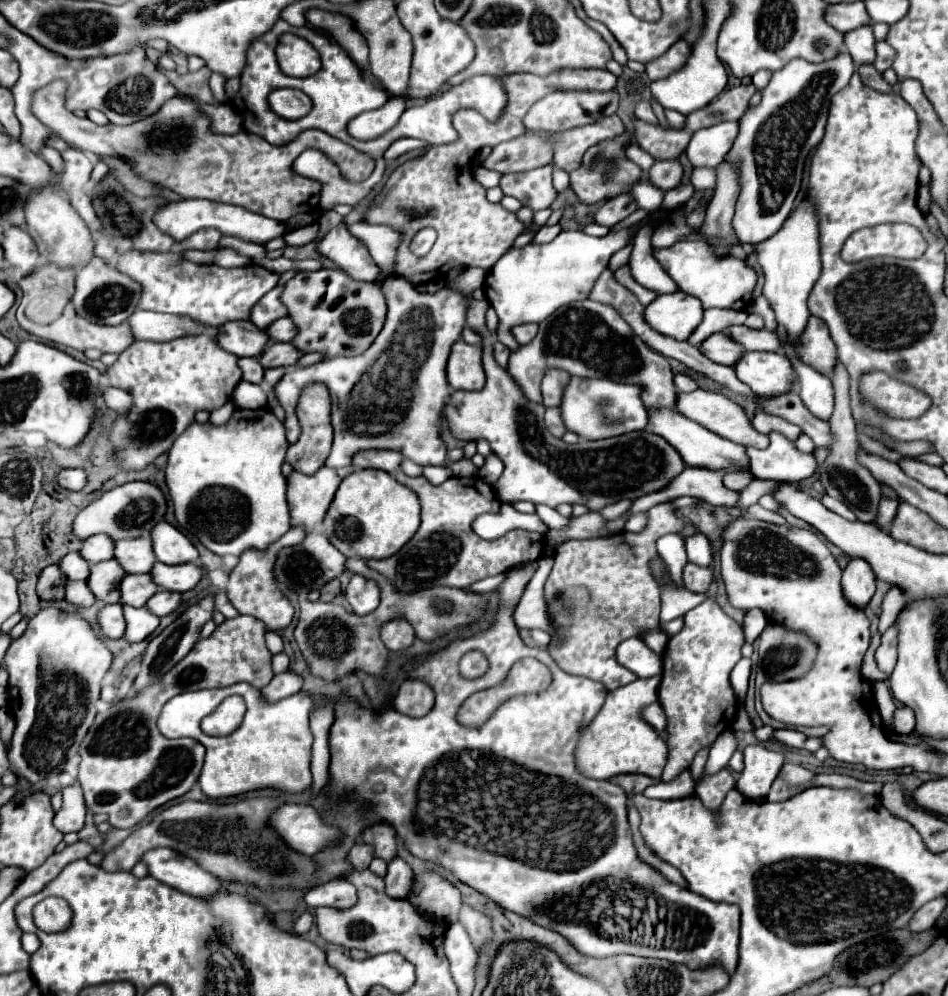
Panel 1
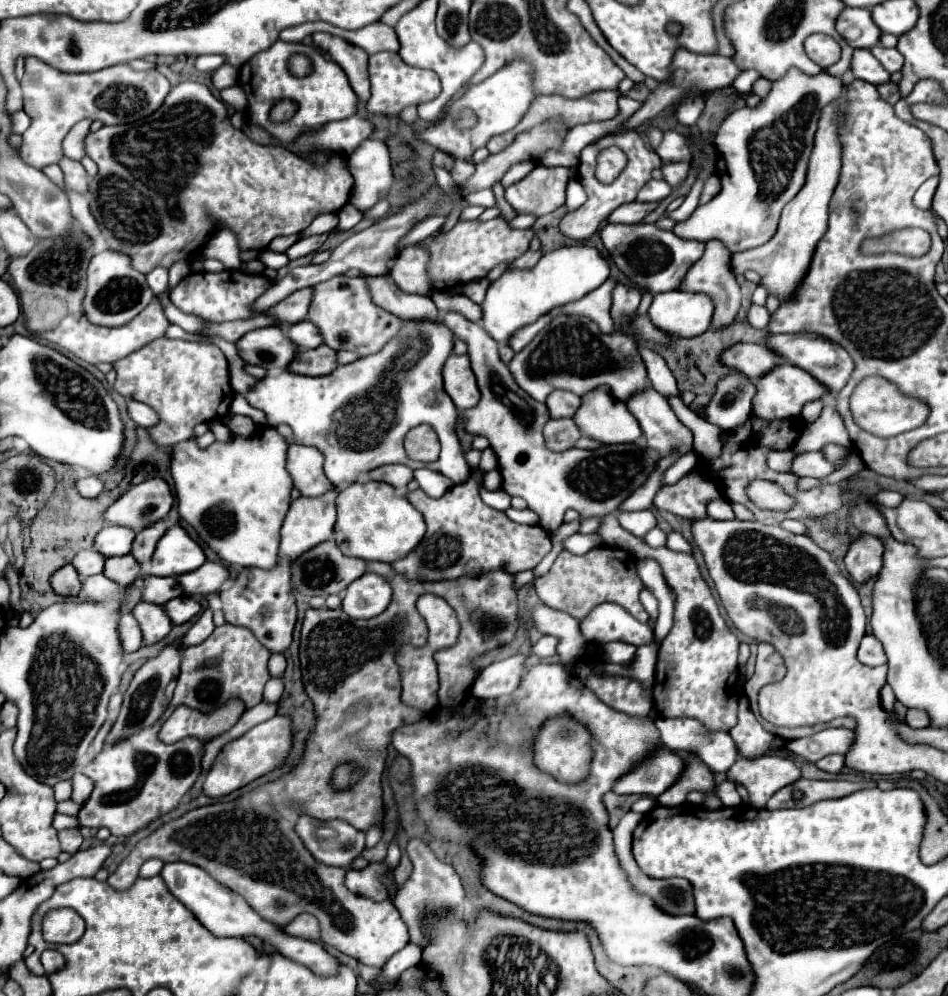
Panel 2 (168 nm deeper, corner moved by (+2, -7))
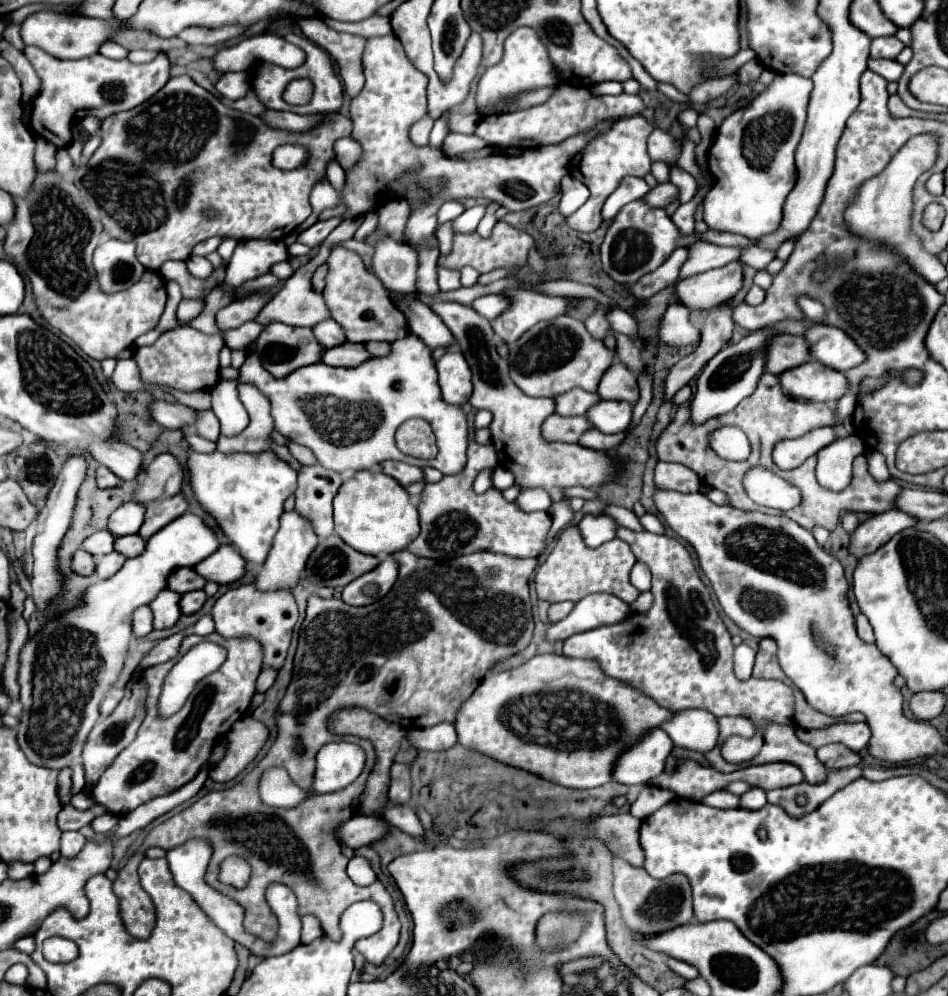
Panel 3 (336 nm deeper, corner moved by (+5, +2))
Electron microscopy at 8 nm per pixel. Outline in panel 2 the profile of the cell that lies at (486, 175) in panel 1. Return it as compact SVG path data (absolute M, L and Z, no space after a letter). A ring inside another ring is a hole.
M518 163L516 167L512 167L510 171L508 171L508 175L504 175L502 177L502 187L506 189L506 187L510 187L510 185L514 185L516 181L520 181L520 179L524 179L532 169L534 169L536 165L534 163Z

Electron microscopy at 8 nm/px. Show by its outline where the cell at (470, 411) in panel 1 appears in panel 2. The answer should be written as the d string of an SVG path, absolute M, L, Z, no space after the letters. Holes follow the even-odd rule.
M450 311L444 317L444 323L454 331L456 337L460 337L462 341L466 341L468 345L468 357L472 361L472 371L478 379L478 387L480 387L480 401L476 407L466 409L462 413L462 423L464 423L464 431L472 433L472 435L482 435L490 441L490 449L496 453L498 459L498 467L502 473L502 489L510 495L510 497L522 497L528 507L538 513L540 517L540 527L546 529L548 533L554 533L564 519L564 513L568 509L574 509L580 513L580 517L604 517L608 513L614 513L624 499L628 499L638 487L642 487L646 483L646 479L650 477L650 473L656 469L656 459L640 445L630 443L630 445L602 445L598 449L592 451L582 451L582 449L568 449L562 453L554 453L546 447L544 437L542 437L542 427L544 423L550 419L548 409L544 403L536 403L526 391L522 391L512 373L508 371L508 367L500 361L498 357L498 343L476 323L468 321L462 313Z

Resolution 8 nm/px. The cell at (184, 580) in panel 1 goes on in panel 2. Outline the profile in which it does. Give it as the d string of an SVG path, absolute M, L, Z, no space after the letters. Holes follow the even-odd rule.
M204 563L202 567L198 567L196 571L188 571L180 577L176 577L180 589L184 591L184 595L208 595L218 591L224 581L230 577L228 569L220 563Z

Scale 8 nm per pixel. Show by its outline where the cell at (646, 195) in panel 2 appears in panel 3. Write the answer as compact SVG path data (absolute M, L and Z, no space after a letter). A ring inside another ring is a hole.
M625 176L625 178L619 182L619 186L615 188L615 192L613 192L613 194L605 200L605 204L603 204L603 210L601 210L603 220L607 220L607 222L613 220L613 218L617 216L617 212L619 212L625 204L643 198L647 192L649 192L649 186L645 184L643 178Z

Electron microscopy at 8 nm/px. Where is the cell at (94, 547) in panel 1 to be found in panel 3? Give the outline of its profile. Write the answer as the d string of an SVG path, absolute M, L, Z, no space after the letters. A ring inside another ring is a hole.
M125 502L109 516L109 530L117 536L137 534L145 520L145 504L141 502Z

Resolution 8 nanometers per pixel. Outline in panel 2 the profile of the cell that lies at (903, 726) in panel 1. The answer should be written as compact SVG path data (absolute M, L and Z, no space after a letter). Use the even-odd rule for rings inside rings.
M908 709L904 723L910 725L912 729L922 729L928 727L928 715L924 715L924 711L916 711L916 709Z

